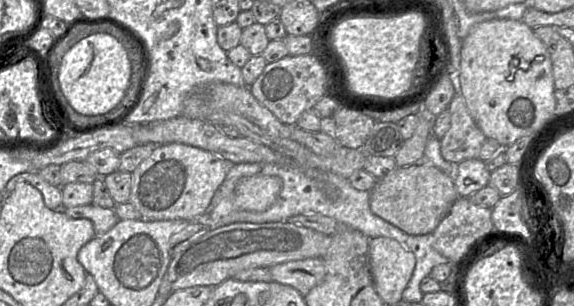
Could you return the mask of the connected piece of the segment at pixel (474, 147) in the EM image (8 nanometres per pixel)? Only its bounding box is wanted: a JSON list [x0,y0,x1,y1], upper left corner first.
[440,93,486,163]

